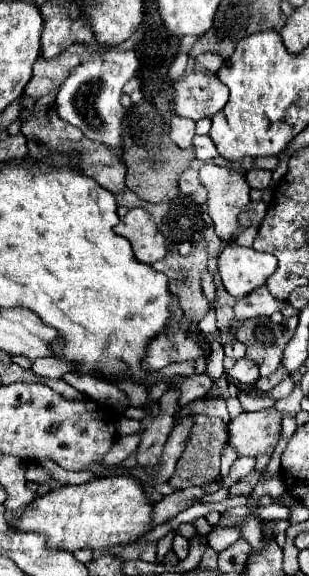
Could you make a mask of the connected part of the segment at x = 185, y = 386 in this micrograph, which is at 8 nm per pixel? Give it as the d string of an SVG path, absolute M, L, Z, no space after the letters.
M193 375L193 377L185 377L185 379L179 379L179 381L173 381L173 387L179 387L181 391L181 407L191 403L193 399L203 399L209 389L213 387L211 385L213 379L209 375Z

